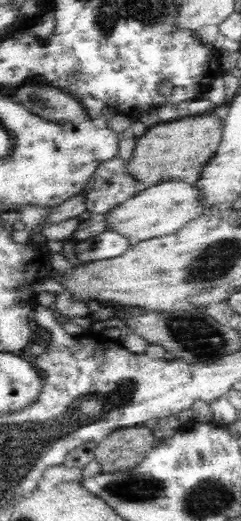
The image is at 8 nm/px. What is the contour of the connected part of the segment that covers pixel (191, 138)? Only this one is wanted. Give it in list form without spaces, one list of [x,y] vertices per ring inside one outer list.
[[[215,108],[204,114],[186,114],[171,122],[154,124],[137,137],[132,158],[126,163],[128,172],[140,180],[143,188],[168,180],[196,183],[218,151],[223,131],[224,121]]]

